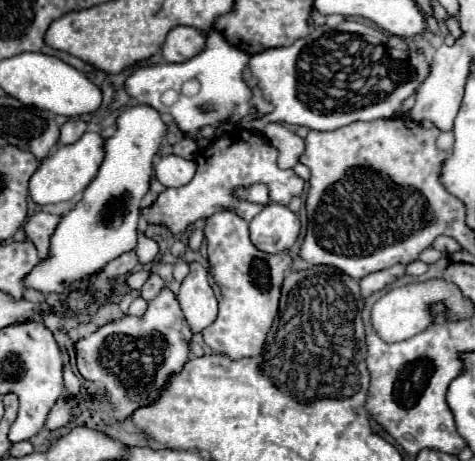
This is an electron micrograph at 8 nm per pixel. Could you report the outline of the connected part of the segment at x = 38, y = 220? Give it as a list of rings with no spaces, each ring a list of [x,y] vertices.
[[[39,212],[39,214],[31,216],[25,224],[25,234],[37,246],[41,258],[47,256],[49,238],[51,238],[53,230],[57,228],[57,224],[59,224],[59,216],[53,216],[53,214],[47,214],[47,212]]]

